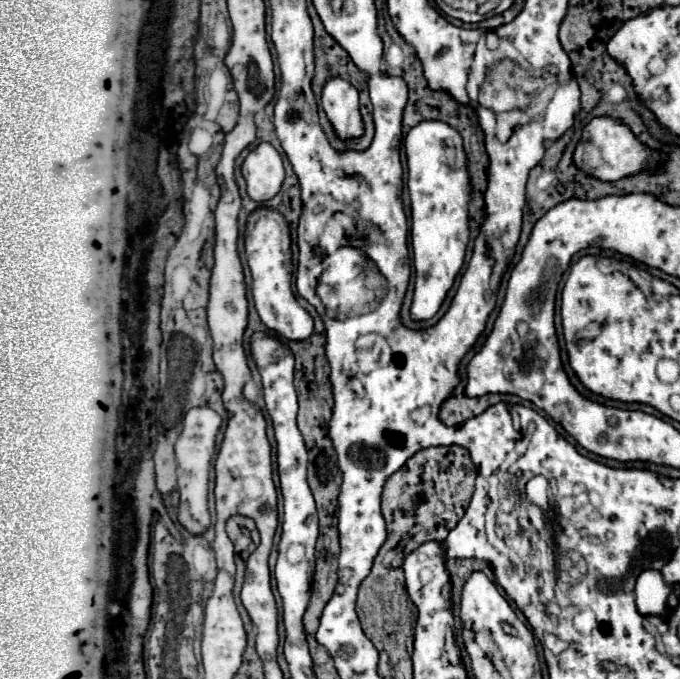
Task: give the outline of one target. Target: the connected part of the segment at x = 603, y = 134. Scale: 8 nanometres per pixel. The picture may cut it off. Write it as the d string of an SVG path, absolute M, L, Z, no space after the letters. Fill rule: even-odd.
M598 117L598 119L592 119L584 127L582 141L574 153L574 161L586 173L590 173L602 181L618 181L618 179L626 177L626 175L620 175L620 169L624 169L624 173L628 173L628 175L634 175L640 169L644 169L644 165L646 165L644 153L650 153L650 151L634 137L634 133L630 131L628 125L616 123L608 117Z

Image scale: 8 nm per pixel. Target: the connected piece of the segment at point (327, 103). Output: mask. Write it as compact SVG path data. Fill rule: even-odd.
M334 79L324 85L322 91L324 111L334 125L338 137L352 139L364 133L360 111L358 111L358 91L342 79Z

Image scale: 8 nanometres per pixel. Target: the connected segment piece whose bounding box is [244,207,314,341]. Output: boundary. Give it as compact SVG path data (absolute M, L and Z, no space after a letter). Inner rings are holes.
M258 207L248 217L248 227L244 235L244 247L248 257L248 267L252 273L252 297L256 311L262 323L286 337L288 341L306 341L314 333L312 317L306 309L302 309L292 295L290 277L292 277L292 251L290 251L290 229L284 217L276 209Z

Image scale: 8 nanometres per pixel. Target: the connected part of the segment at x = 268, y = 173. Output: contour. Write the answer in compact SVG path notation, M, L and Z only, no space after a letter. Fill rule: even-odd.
M260 143L242 163L246 191L254 201L272 199L284 181L284 165L272 143Z

